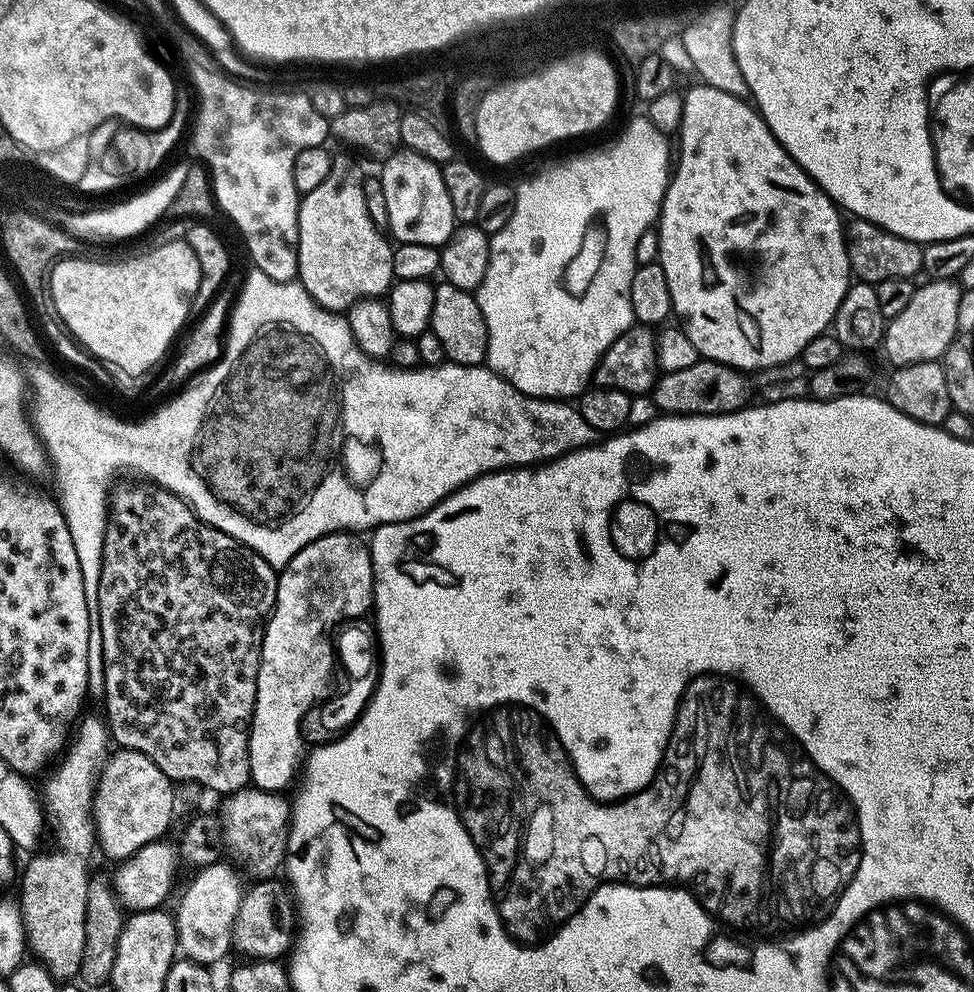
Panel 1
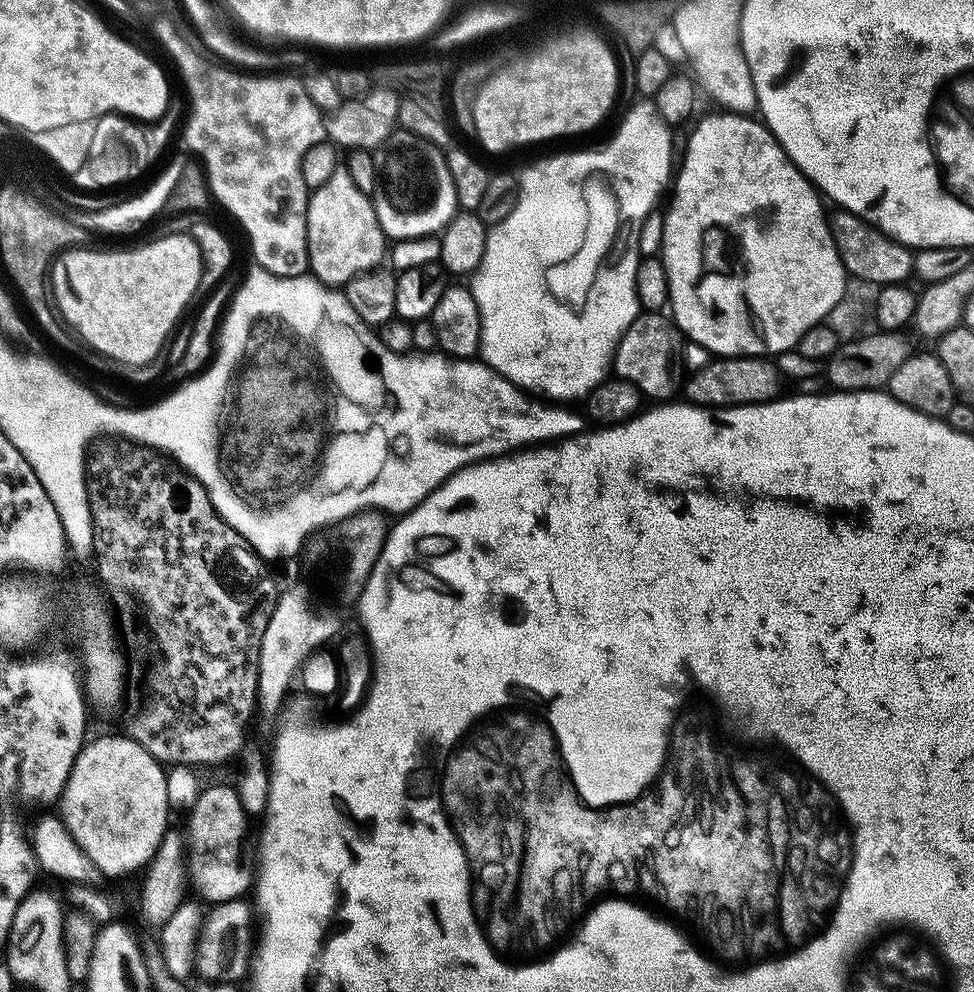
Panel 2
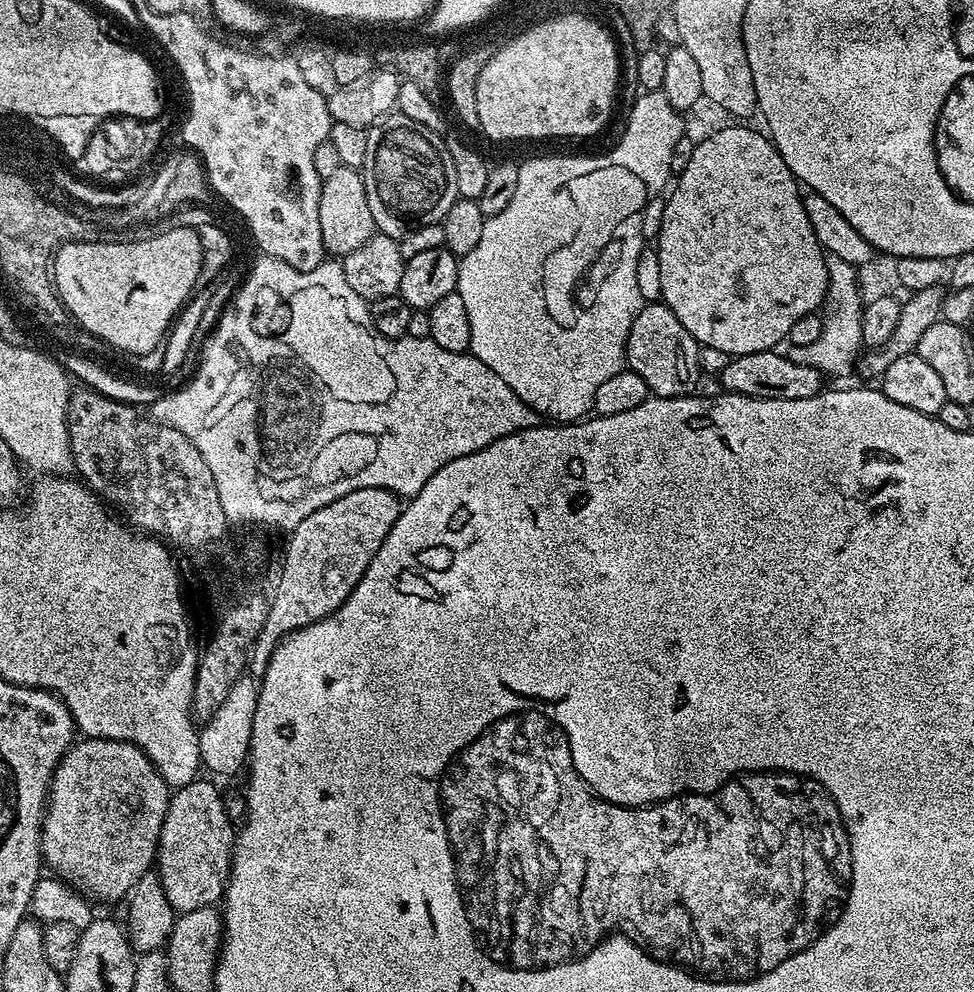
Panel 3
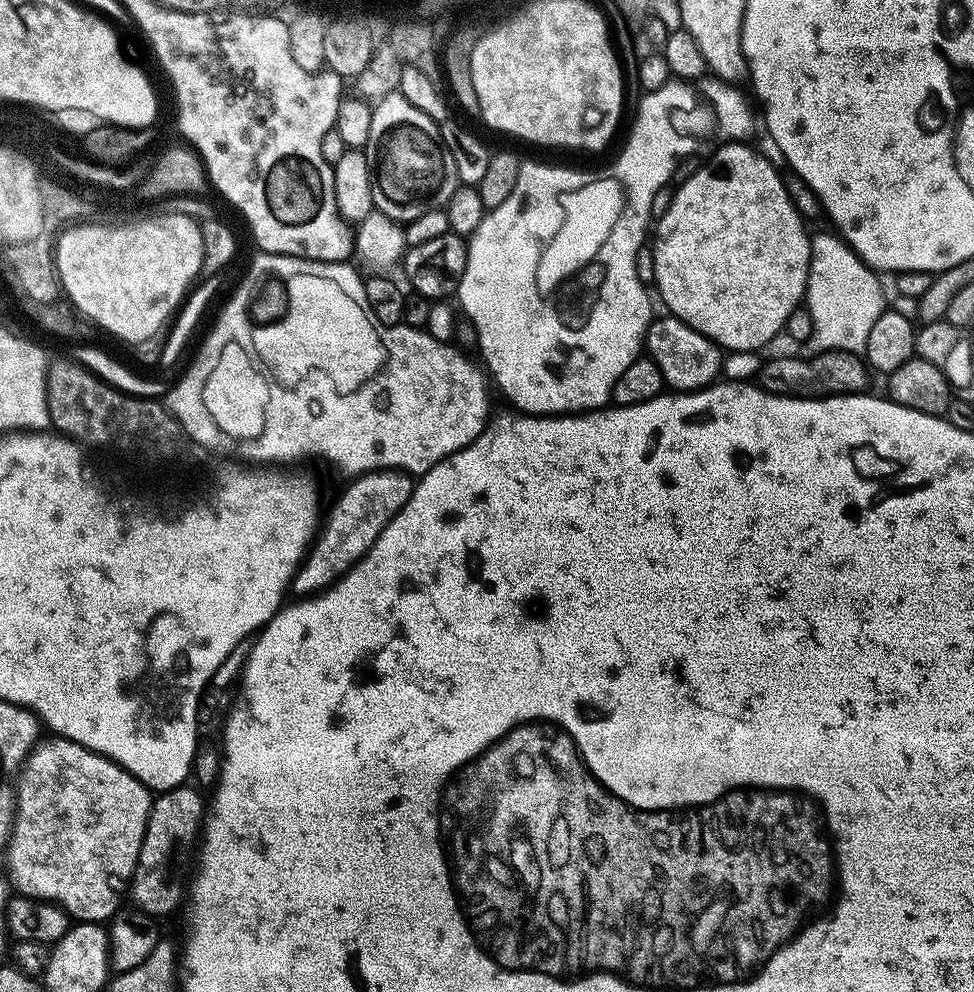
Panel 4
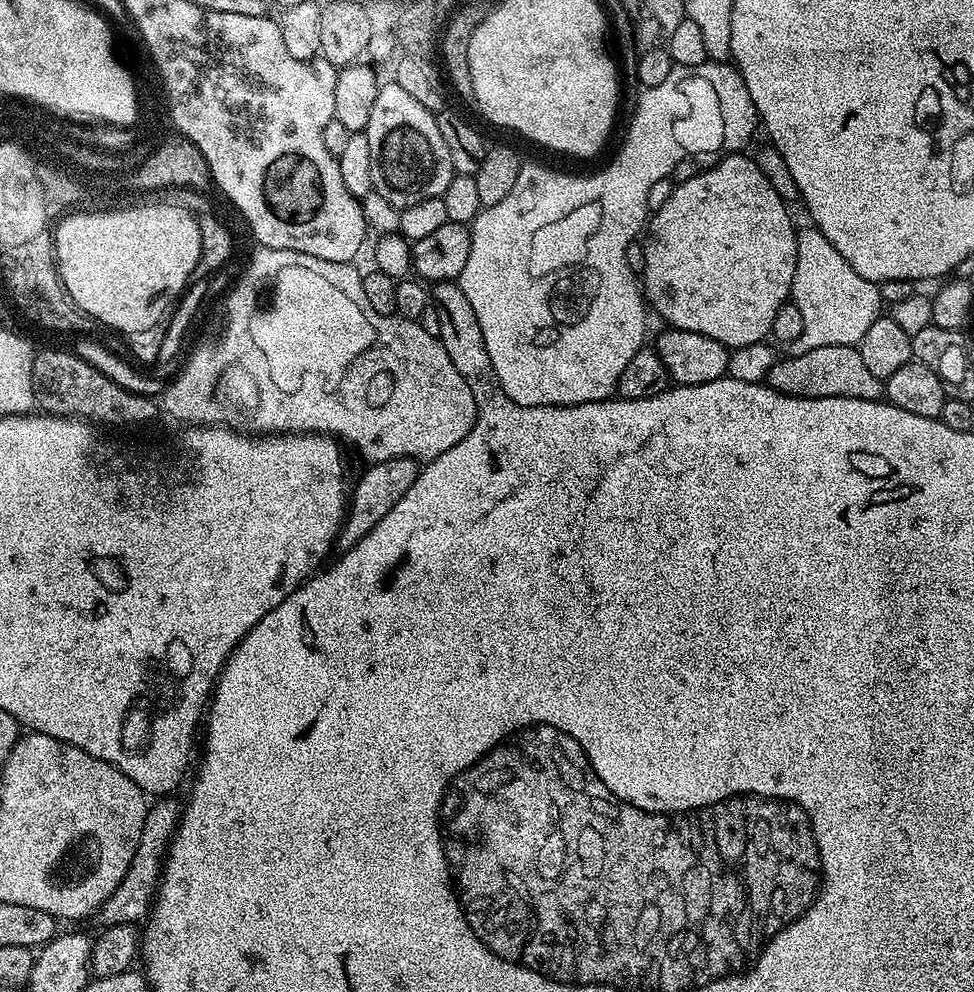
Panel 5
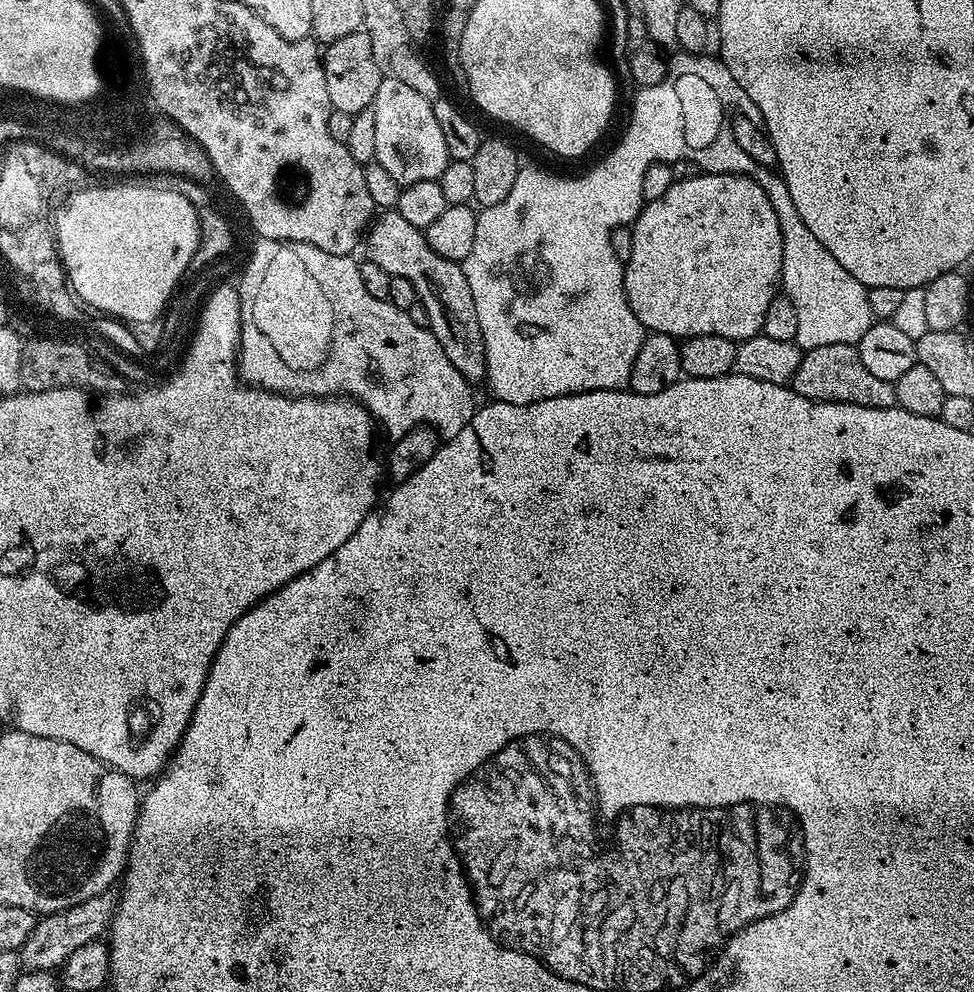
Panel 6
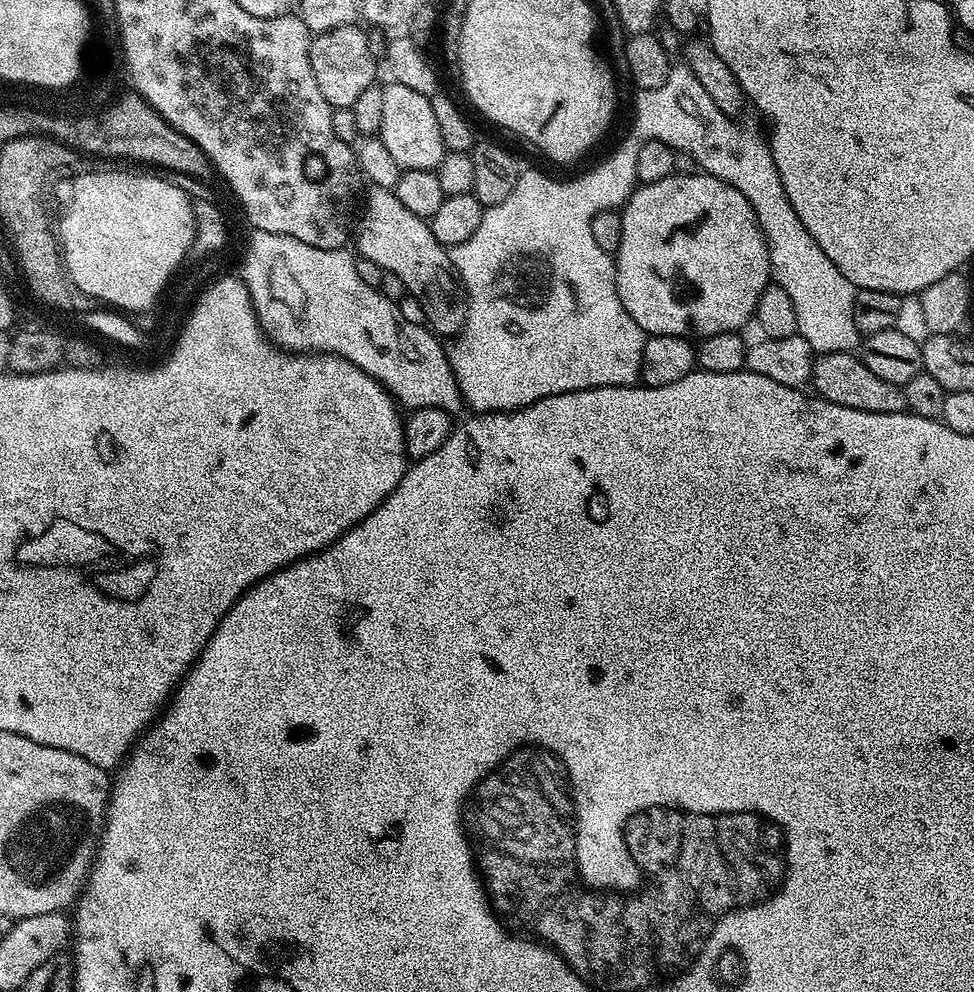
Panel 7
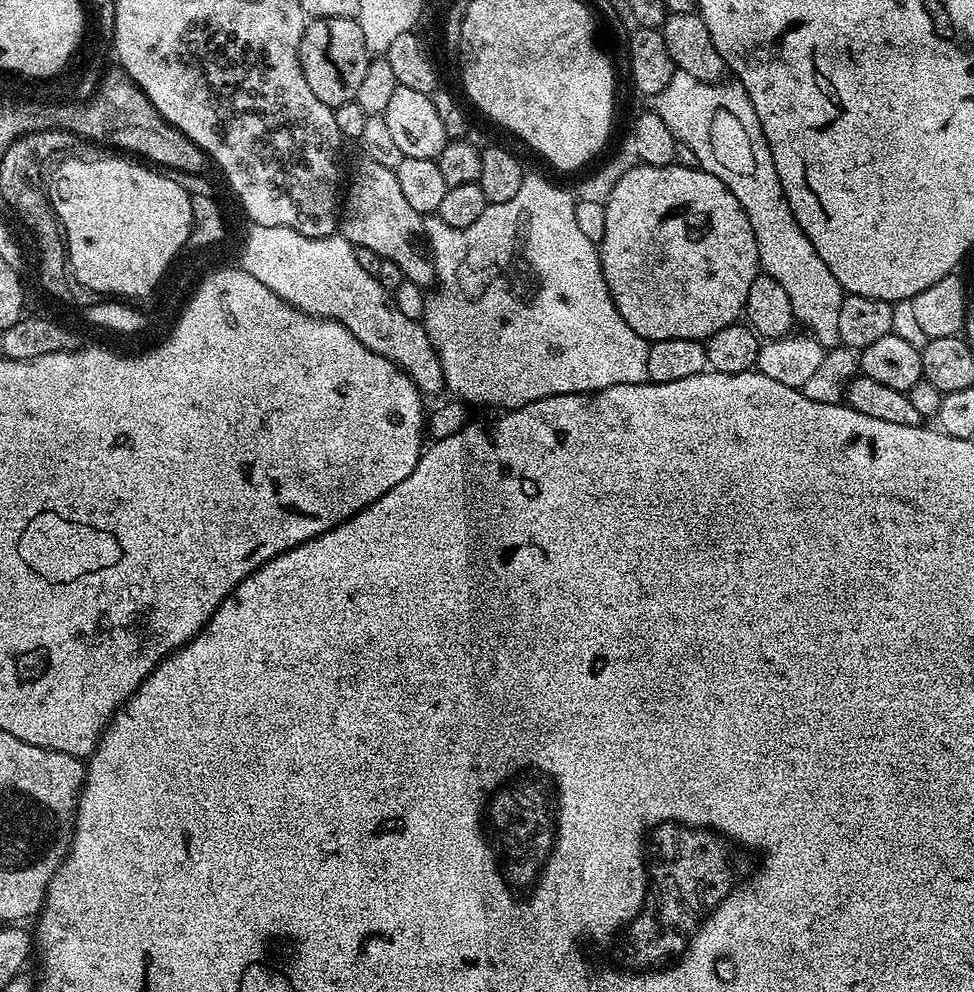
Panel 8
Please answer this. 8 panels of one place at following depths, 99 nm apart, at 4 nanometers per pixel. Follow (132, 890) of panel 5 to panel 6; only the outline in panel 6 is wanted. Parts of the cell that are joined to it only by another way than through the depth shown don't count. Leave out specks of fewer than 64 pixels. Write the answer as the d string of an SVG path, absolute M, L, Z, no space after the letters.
M109 890L86 902L78 902L66 910L41 915L36 921L30 938L26 938L24 947L18 953L21 965L30 972L49 972L59 969L74 950L100 940L111 929L117 899L117 893Z

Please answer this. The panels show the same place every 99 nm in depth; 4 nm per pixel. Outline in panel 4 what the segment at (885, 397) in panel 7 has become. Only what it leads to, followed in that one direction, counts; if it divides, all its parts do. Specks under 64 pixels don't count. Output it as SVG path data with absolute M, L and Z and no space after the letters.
M817 352L804 356L776 356L759 365L758 384L766 392L776 396L796 396L799 400L823 400L825 396L851 396L865 391L869 369L859 355L850 352Z

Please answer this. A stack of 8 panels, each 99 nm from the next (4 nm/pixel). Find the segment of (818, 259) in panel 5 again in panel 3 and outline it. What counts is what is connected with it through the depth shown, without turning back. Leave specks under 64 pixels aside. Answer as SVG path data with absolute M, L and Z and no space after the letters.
M835 258L828 262L828 294L826 297L826 312L824 316L824 329L822 338L818 342L810 342L810 346L801 348L789 347L786 354L794 362L802 366L814 366L819 372L831 376L840 376L843 372L848 372L852 367L857 367L861 359L864 335L862 326L864 325L864 310L860 297L859 278L857 276L857 265L844 262Z

